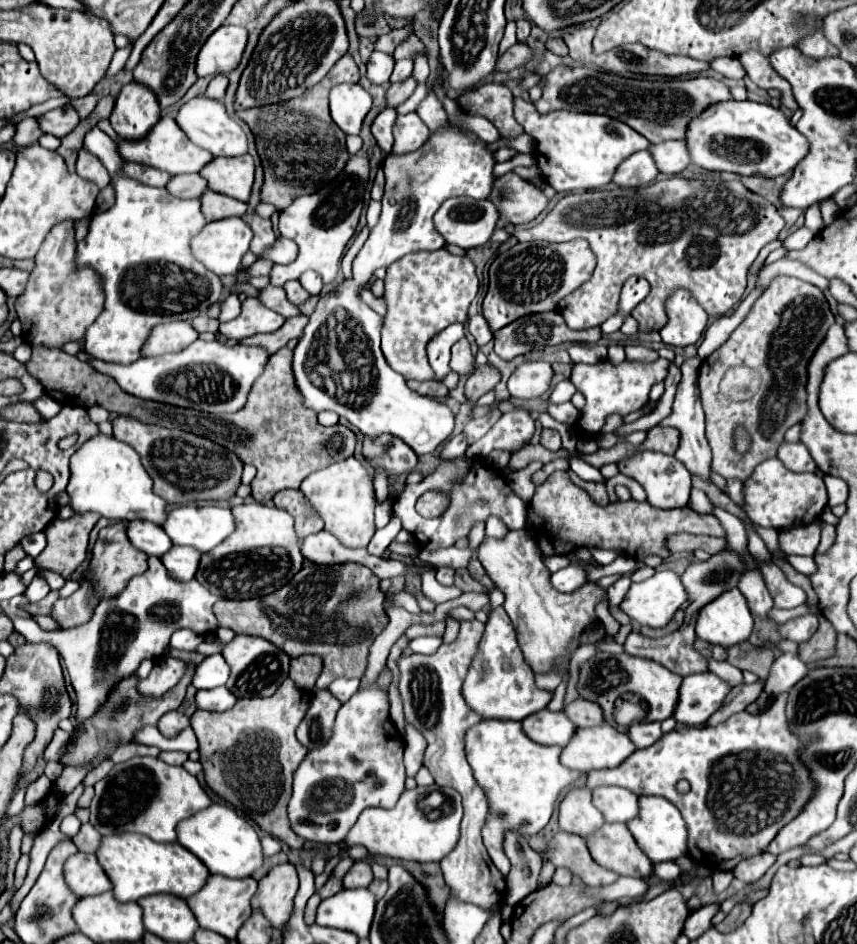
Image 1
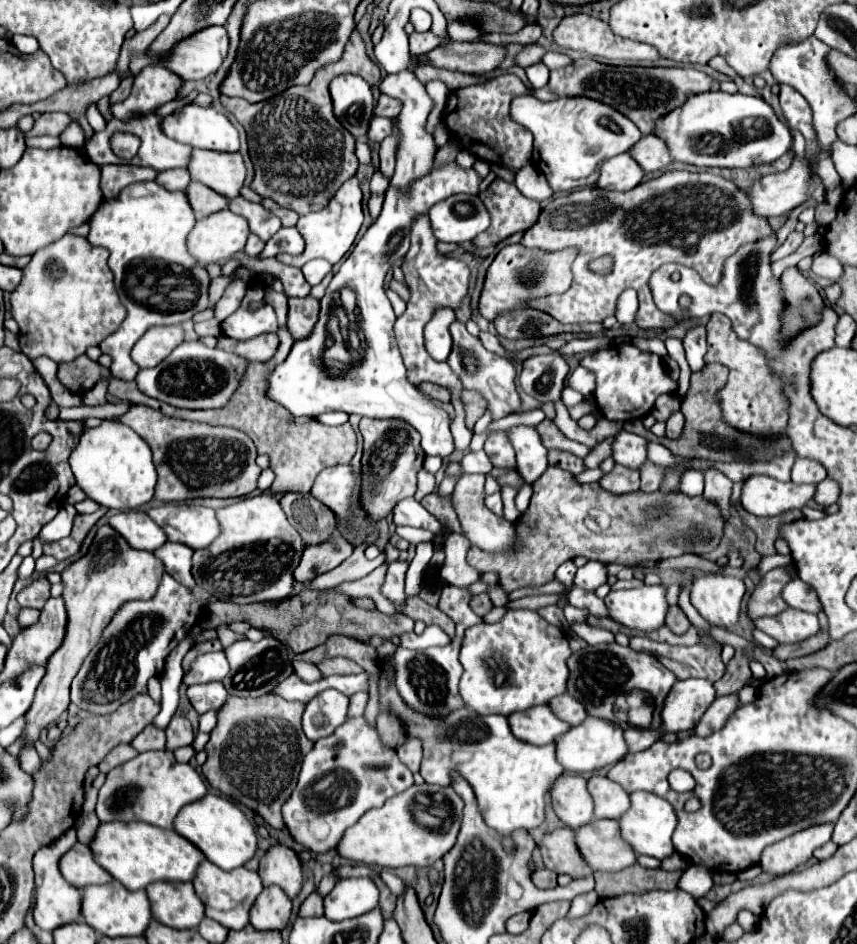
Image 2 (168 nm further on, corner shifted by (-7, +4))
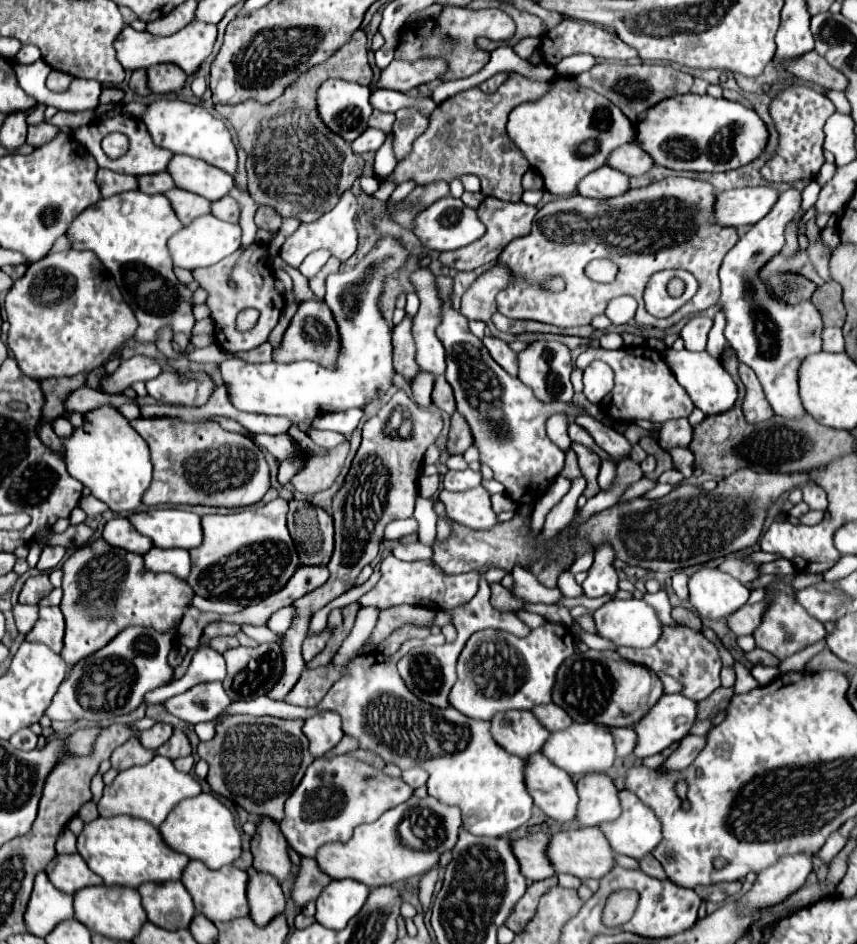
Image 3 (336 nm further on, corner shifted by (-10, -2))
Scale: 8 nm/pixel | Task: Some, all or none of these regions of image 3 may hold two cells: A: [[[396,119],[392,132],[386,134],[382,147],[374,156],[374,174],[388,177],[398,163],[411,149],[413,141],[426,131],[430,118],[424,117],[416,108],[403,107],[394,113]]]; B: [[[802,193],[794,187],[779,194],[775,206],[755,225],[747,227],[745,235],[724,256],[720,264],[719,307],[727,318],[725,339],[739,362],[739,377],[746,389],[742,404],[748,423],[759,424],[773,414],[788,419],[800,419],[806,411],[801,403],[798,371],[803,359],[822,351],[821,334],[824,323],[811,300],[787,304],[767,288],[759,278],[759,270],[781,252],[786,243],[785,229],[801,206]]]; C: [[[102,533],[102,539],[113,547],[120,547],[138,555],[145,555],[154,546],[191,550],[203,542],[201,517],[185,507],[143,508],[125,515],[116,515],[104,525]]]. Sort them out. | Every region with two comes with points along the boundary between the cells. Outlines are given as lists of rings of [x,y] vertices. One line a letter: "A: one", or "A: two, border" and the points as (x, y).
A: two, border (392, 132), (393, 152), (397, 160)
B: two, border (739, 363), (742, 362), (754, 372), (756, 379), (762, 387), (766, 401), (774, 413)
C: two, border (125, 515), (130, 524), (146, 536), (153, 546)

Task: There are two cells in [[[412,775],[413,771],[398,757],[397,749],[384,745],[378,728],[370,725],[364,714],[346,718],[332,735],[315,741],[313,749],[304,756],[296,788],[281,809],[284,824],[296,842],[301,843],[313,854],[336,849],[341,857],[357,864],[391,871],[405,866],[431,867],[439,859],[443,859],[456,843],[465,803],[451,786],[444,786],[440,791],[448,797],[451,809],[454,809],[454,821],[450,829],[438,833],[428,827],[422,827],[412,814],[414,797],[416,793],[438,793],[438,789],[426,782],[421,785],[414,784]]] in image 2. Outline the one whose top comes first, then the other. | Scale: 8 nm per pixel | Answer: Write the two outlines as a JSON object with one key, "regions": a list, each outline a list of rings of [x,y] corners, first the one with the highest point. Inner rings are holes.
{"regions":[[[[361,714],[346,718],[332,735],[315,741],[315,745],[302,761],[294,792],[282,806],[284,824],[290,835],[313,854],[328,852],[337,847],[344,832],[355,825],[369,809],[383,806],[391,797],[406,791],[414,784],[413,771],[398,757],[397,749],[384,745],[378,728],[370,725]]],[[[426,782],[421,785],[412,784],[406,791],[391,797],[383,806],[366,811],[355,825],[348,827],[342,840],[335,847],[337,853],[357,864],[366,864],[378,869],[386,868],[391,871],[405,866],[420,868],[433,866],[439,859],[443,859],[456,843],[465,807],[464,800],[451,786],[444,786],[444,789],[440,791],[448,797],[451,809],[454,809],[454,821],[448,831],[444,833],[432,831],[428,827],[422,827],[414,819],[412,811],[415,806],[416,793],[438,793],[438,789]]]]}

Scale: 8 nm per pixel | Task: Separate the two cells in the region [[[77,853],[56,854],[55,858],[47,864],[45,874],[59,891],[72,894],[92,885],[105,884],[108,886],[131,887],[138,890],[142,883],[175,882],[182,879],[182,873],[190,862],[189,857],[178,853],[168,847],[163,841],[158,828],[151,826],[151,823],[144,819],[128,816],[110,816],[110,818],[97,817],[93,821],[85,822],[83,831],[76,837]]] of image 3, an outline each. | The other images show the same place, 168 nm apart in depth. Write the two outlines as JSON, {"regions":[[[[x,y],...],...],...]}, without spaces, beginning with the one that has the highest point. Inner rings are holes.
{"regions":[[[[128,816],[97,817],[85,822],[83,831],[76,837],[77,854],[108,886],[131,887],[138,890],[142,883],[175,882],[190,862],[189,857],[168,847],[158,828],[144,819]]],[[[56,854],[47,864],[45,874],[59,891],[72,894],[92,885],[103,884],[99,875],[89,869],[79,854]]]]}

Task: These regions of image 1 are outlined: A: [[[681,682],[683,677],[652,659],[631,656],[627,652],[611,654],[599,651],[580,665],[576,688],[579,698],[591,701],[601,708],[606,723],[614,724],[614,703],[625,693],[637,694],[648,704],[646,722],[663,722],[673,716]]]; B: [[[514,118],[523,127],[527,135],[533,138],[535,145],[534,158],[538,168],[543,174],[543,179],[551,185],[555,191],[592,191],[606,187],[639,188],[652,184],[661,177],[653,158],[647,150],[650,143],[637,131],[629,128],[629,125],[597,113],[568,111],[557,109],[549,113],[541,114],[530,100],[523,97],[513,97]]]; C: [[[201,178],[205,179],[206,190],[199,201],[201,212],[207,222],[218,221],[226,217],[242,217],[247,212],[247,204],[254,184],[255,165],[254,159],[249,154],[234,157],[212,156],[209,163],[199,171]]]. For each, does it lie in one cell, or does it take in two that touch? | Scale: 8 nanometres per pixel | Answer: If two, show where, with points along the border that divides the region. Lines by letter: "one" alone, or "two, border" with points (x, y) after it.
A: one
B: two, border (645, 150), (641, 149), (629, 154), (613, 170), (610, 180), (611, 185)
C: two, border (208, 190), (215, 190), (245, 202)

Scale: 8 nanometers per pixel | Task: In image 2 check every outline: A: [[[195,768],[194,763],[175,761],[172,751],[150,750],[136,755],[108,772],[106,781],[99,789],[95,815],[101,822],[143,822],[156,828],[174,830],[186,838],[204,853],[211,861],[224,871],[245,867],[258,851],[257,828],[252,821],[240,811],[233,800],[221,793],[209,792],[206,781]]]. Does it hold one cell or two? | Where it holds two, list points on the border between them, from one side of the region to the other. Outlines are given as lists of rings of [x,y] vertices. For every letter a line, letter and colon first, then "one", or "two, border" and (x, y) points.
A: two, border (208, 792), (193, 803), (187, 804), (177, 814), (173, 829)

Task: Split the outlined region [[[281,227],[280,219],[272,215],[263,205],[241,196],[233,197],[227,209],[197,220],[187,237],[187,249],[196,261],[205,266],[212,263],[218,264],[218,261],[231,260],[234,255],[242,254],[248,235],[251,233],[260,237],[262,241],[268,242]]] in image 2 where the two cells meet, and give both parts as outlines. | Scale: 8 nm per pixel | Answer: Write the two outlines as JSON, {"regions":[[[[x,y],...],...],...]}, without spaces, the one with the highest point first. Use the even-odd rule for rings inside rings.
{"regions":[[[[241,196],[233,197],[229,201],[227,209],[244,217],[250,232],[260,237],[264,242],[268,242],[282,227],[280,219],[276,215],[272,215],[263,205],[246,200]]],[[[223,209],[197,220],[187,237],[190,255],[203,265],[218,264],[242,254],[250,228],[244,217]]]]}

